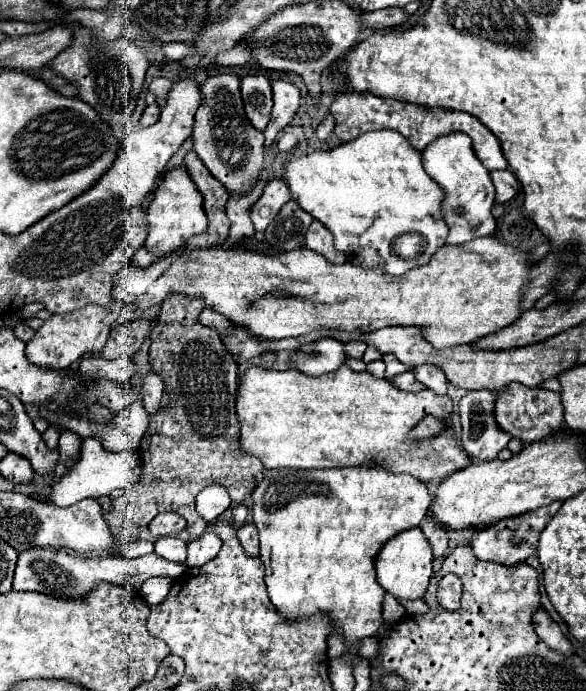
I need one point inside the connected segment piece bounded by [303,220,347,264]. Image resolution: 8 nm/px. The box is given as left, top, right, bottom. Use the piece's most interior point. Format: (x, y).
(318, 239)

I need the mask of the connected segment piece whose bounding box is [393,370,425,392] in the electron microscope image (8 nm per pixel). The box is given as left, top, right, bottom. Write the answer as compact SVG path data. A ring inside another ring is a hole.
M411 370L405 372L405 374L399 374L399 376L393 380L393 384L395 384L397 388L407 390L407 392L421 392L421 390L425 390L425 386L419 384L419 380L415 378L415 374L413 374Z

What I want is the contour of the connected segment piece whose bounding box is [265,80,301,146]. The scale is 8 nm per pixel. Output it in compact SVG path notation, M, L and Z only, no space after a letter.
M285 80L273 82L273 110L271 110L271 122L265 128L265 146L271 146L281 130L293 120L301 106L301 92L295 84Z

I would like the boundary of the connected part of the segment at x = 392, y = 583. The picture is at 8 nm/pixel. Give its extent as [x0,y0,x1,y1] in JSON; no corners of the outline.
[375,526,433,600]

